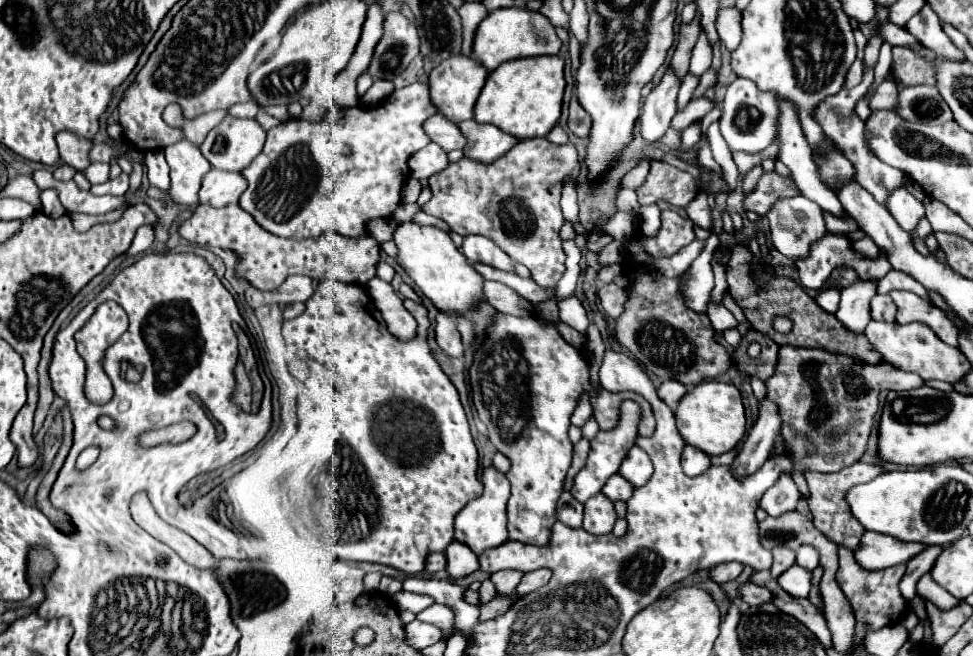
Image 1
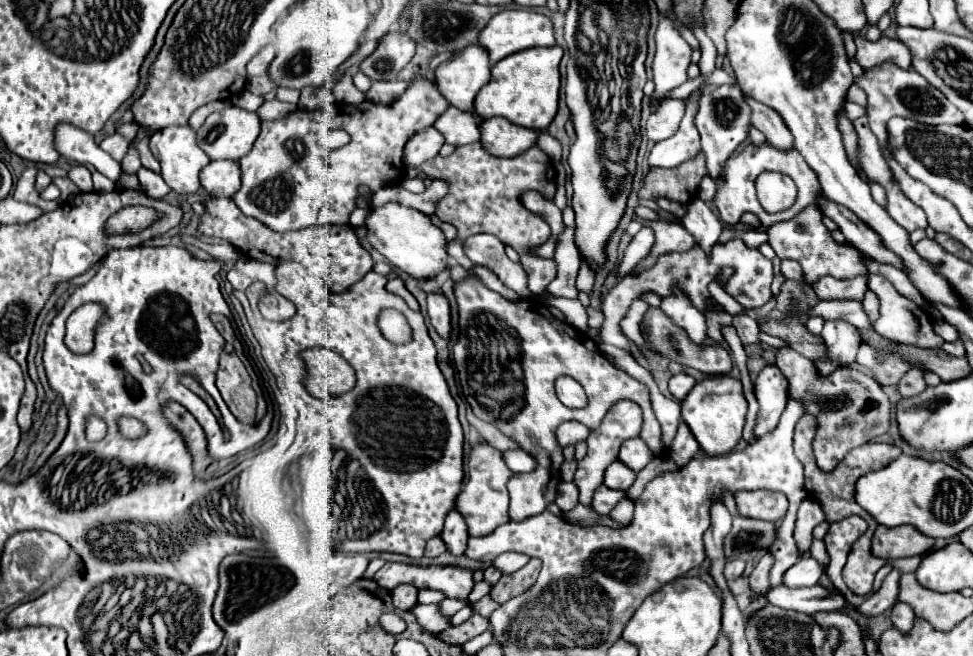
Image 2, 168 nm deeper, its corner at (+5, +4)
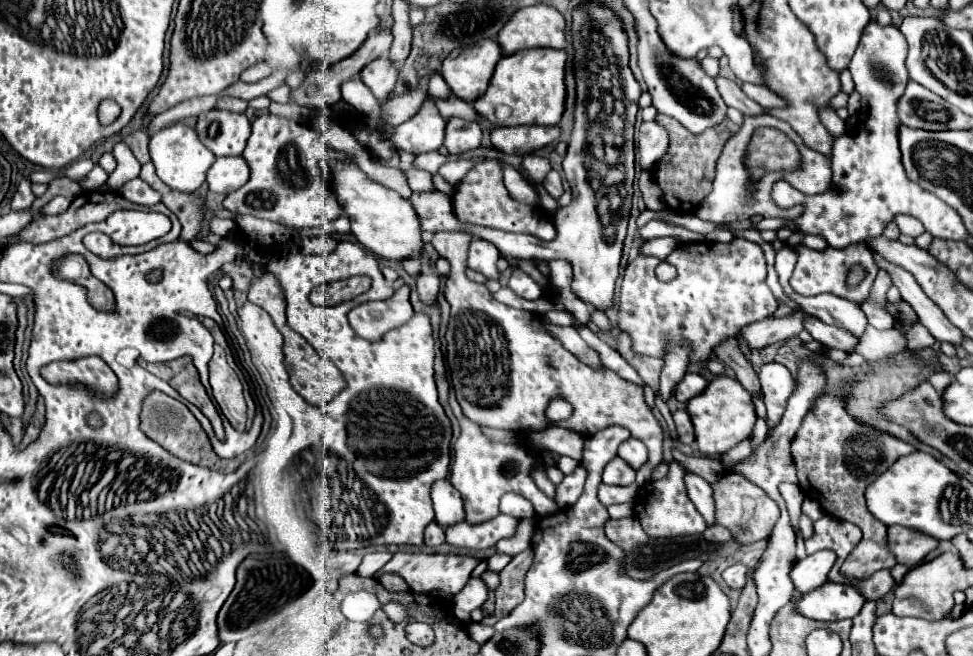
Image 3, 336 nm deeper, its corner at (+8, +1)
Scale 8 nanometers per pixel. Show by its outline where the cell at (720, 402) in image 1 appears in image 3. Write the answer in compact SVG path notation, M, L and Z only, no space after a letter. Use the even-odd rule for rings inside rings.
M717 375L701 395L693 397L687 403L687 411L695 425L695 439L699 451L701 455L709 455L709 457L721 455L731 447L735 447L737 443L741 443L743 439L751 437L751 431L757 421L751 393L737 379L727 375Z

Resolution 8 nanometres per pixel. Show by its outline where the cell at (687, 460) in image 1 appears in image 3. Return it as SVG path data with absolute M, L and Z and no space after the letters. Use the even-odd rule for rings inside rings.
M679 409L673 413L673 421L677 425L677 433L679 433L679 443L685 443L685 445L691 445L695 441L695 435L693 435L693 423L691 423L691 417L685 409Z

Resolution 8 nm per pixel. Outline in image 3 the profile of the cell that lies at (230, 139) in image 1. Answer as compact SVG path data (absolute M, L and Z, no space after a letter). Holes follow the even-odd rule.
M213 109L199 115L195 131L215 157L241 155L251 135L251 123L243 113Z

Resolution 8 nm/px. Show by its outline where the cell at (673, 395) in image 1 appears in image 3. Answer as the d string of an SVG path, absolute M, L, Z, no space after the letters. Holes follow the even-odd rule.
M685 373L685 377L675 387L675 397L677 397L677 401L687 403L695 395L703 393L705 387L707 387L707 379L703 375L699 375L699 373Z

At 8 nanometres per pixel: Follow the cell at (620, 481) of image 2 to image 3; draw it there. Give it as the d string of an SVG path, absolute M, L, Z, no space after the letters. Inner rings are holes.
M615 457L607 463L603 471L603 483L607 485L631 485L635 483L635 469L631 469L621 457Z

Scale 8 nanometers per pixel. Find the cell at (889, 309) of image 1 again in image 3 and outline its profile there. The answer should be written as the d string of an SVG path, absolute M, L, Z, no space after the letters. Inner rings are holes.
M797 311L797 313L781 317L781 319L779 317L769 317L767 321L757 321L757 323L745 325L735 339L745 339L747 347L751 351L763 349L763 347L773 345L777 341L787 341L789 337L803 331L805 317L807 315L803 311Z

